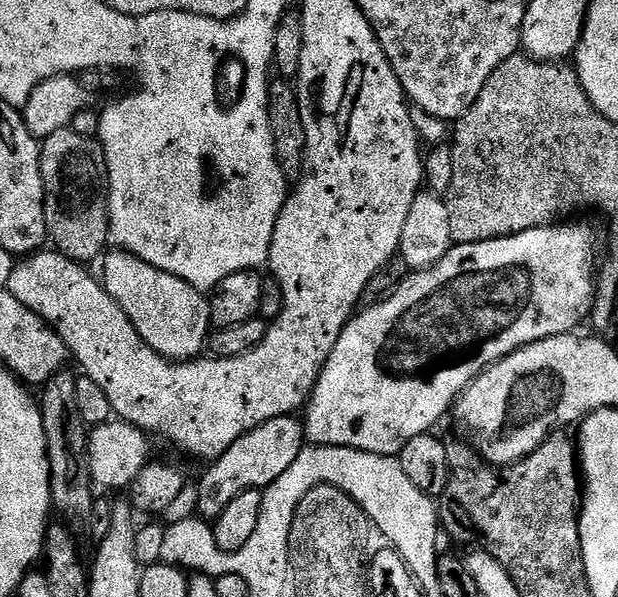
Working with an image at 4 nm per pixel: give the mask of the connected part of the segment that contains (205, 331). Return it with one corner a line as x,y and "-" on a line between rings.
111,249
102,256
103,288
121,305
145,345
172,361
198,359
204,354
213,330
208,296
173,273
165,273
128,251

